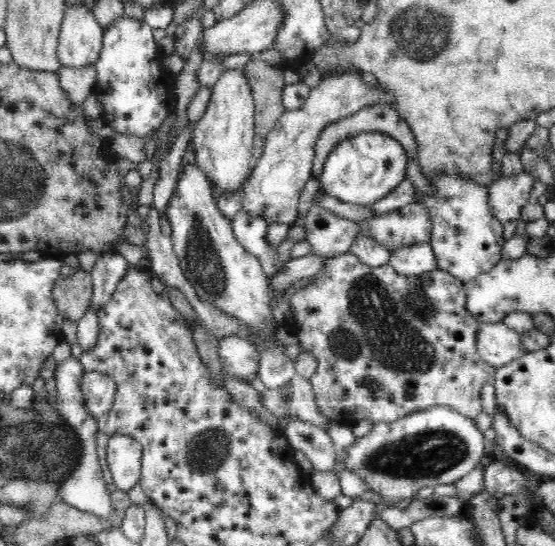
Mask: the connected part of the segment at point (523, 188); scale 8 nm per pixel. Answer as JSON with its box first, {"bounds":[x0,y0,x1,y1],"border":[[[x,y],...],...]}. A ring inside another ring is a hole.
{"bounds":[488,172,536,224],"border":[[[519,172],[493,181],[488,186],[490,212],[502,224],[521,218],[521,208],[530,200],[533,183],[536,180],[528,172]]]}

